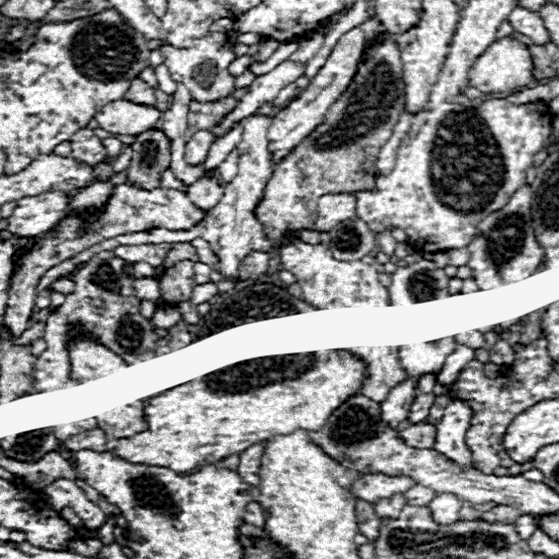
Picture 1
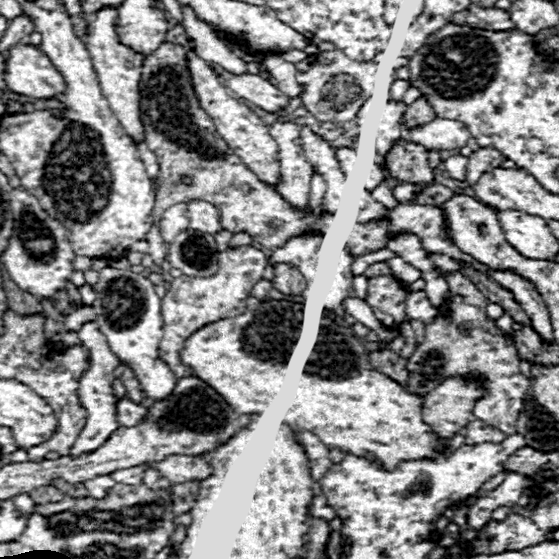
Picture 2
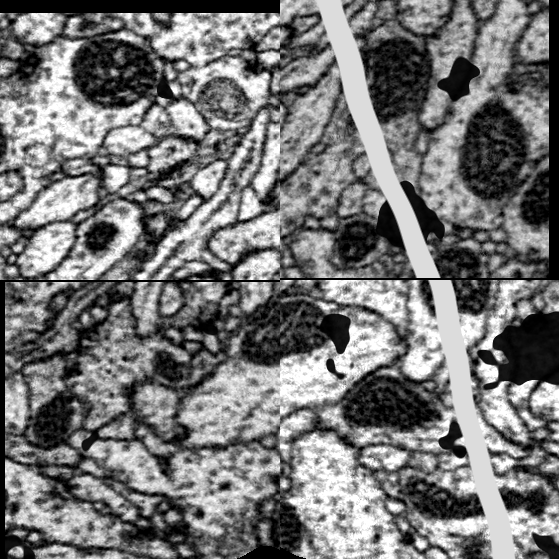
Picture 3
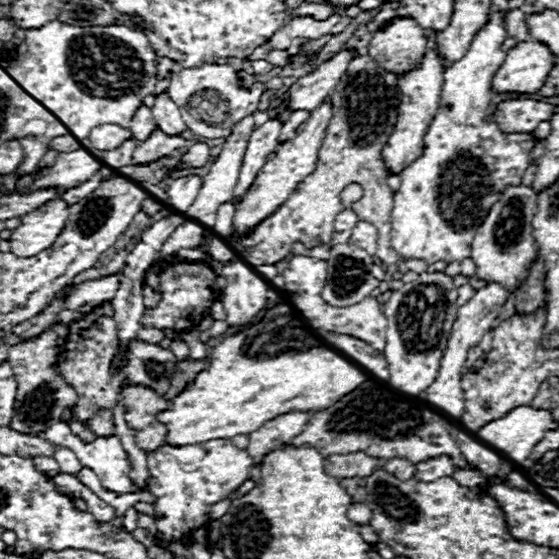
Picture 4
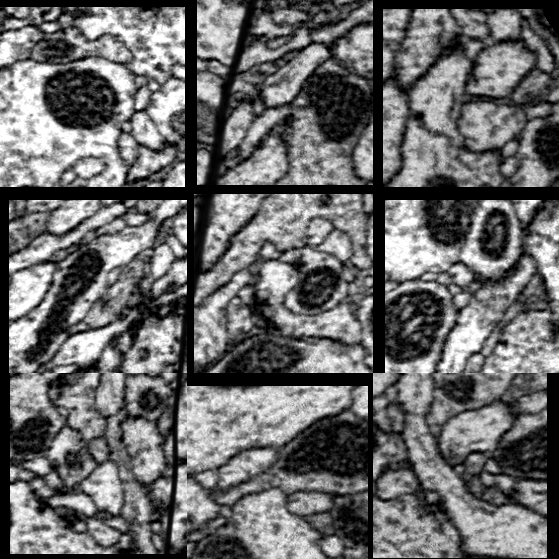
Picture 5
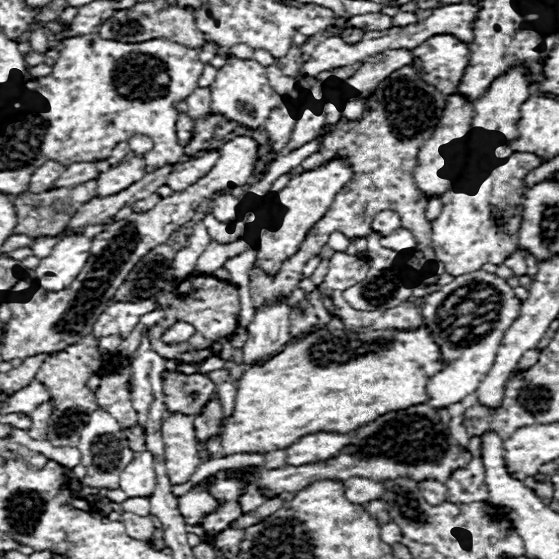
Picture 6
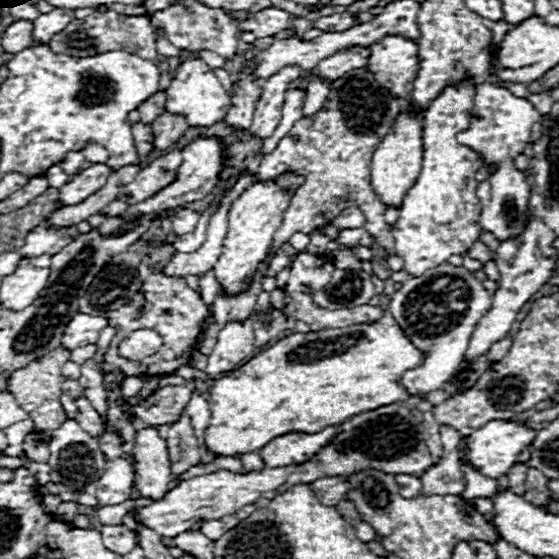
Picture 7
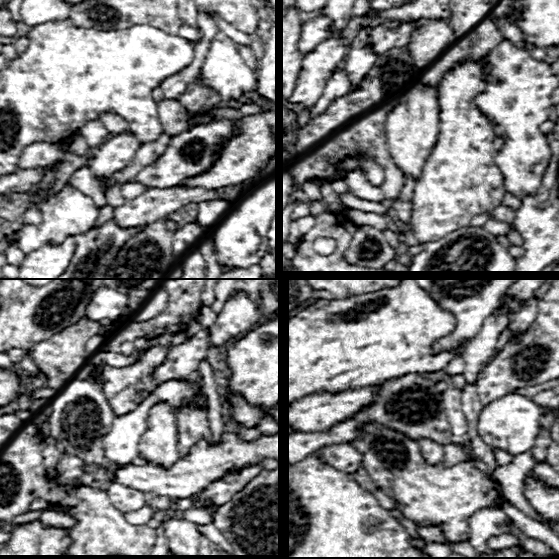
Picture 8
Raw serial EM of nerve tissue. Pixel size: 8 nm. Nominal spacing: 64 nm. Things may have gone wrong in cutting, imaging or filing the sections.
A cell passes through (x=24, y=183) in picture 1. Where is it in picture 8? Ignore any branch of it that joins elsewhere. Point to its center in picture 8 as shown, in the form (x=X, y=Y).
(x=119, y=152)

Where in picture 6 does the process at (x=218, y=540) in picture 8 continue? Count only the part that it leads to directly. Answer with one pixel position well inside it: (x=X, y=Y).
(x=206, y=553)

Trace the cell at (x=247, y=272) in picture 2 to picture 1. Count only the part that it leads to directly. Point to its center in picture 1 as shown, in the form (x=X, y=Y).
(x=352, y=289)

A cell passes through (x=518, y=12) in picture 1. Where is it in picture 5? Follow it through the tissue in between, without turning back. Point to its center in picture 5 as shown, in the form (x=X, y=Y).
(x=473, y=23)

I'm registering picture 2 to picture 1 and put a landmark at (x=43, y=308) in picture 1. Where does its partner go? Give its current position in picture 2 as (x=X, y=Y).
(x=519, y=332)

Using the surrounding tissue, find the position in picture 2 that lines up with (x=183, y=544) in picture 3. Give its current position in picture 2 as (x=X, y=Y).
(x=426, y=552)

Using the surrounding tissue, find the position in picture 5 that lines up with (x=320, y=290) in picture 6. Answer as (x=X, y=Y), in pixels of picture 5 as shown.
(x=255, y=299)

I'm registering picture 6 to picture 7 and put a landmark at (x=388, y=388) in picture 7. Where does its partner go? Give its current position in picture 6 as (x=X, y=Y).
(x=419, y=390)

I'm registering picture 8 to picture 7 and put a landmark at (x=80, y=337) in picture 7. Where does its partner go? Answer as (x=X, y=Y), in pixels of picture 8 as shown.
(x=106, y=313)

